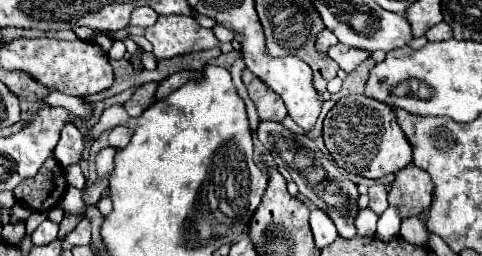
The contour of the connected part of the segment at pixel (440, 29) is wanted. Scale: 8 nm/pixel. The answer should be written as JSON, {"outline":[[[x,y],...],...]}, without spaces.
{"outline":[[[437,23],[433,25],[427,35],[425,35],[429,41],[445,41],[445,39],[451,39],[453,37],[453,29],[447,25],[447,23]]]}

